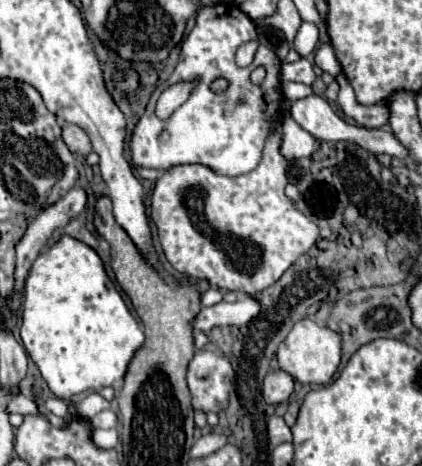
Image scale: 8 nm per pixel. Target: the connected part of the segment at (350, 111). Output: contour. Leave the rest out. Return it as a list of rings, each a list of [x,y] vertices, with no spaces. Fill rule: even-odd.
[[[344,74],[336,76],[339,84],[337,104],[345,114],[354,118],[358,126],[364,128],[380,128],[388,122],[388,108],[386,106],[364,106],[357,102],[355,92]],[[346,88],[346,98],[342,98],[341,90]]]

